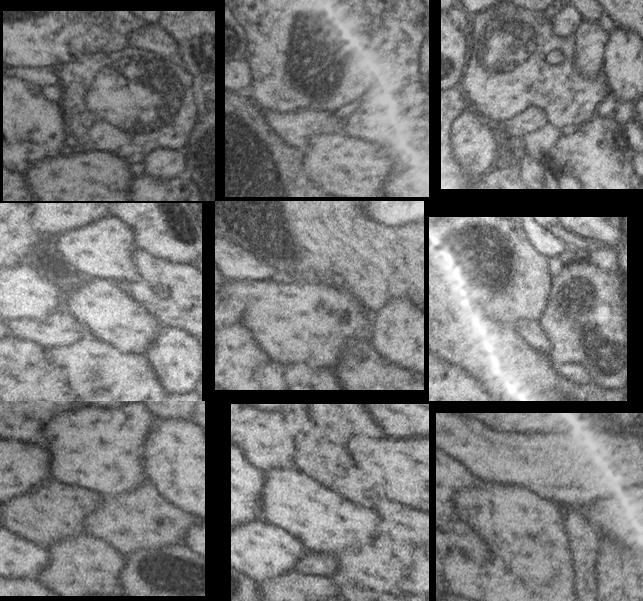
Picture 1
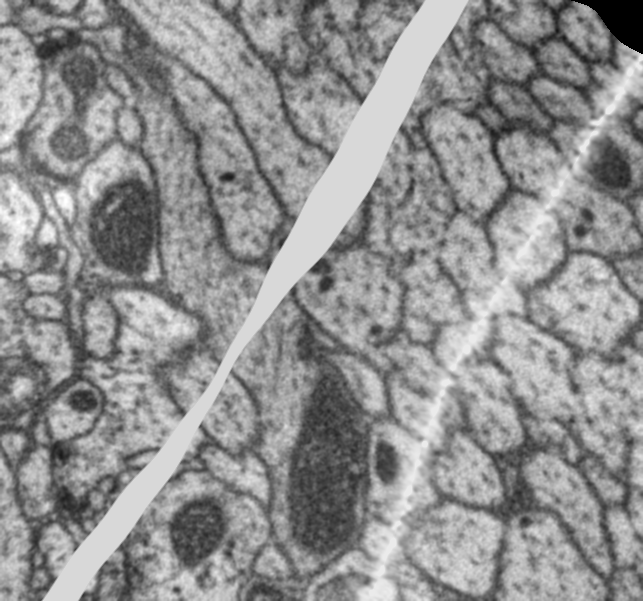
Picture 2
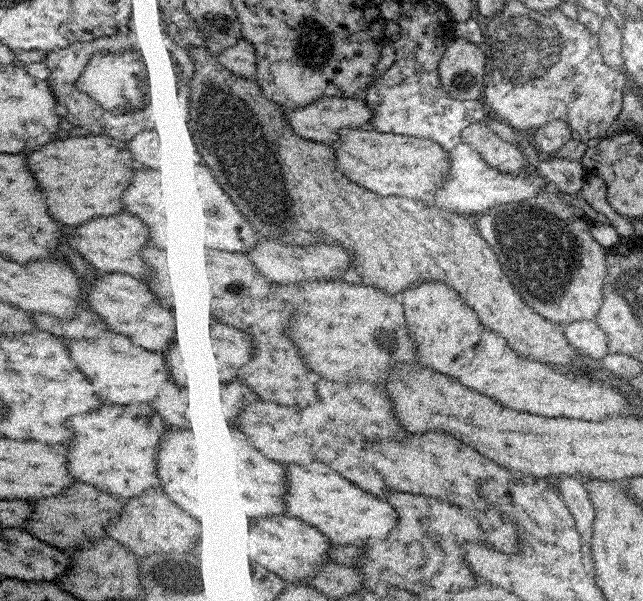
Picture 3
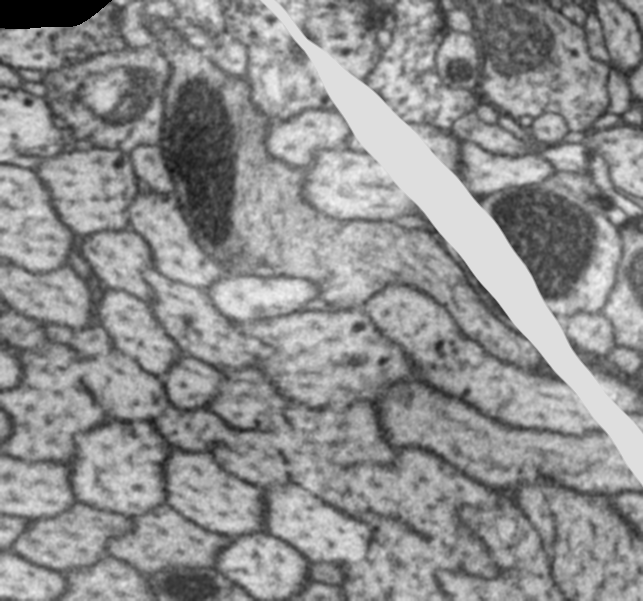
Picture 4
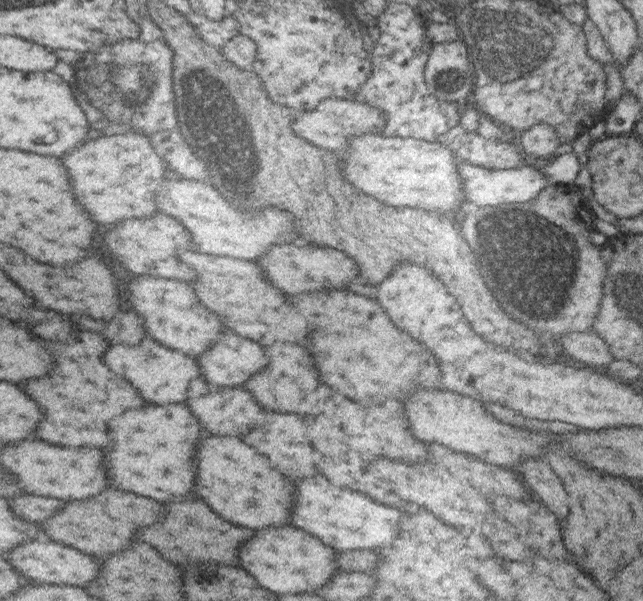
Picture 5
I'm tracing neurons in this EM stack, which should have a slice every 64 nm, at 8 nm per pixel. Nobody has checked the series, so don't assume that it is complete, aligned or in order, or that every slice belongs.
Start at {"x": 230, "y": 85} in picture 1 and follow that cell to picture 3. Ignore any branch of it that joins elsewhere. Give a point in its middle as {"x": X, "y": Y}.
{"x": 242, "y": 60}

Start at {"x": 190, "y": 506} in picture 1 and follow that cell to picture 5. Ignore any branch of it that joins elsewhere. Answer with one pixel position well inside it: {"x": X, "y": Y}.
{"x": 240, "y": 485}

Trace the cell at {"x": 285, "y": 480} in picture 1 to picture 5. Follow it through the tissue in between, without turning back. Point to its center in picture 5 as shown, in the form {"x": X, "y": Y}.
{"x": 343, "y": 519}

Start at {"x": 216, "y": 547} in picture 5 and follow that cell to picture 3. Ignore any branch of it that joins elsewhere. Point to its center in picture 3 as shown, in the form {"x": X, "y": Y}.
{"x": 154, "y": 522}

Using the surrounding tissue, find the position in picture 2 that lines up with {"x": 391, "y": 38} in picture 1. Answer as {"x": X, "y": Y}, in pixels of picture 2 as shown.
{"x": 104, "y": 461}

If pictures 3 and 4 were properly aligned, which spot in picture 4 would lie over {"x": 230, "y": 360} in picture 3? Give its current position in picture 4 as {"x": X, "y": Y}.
{"x": 189, "y": 387}

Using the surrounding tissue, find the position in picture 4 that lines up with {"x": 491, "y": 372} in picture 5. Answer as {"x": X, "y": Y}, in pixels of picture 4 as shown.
{"x": 486, "y": 376}

